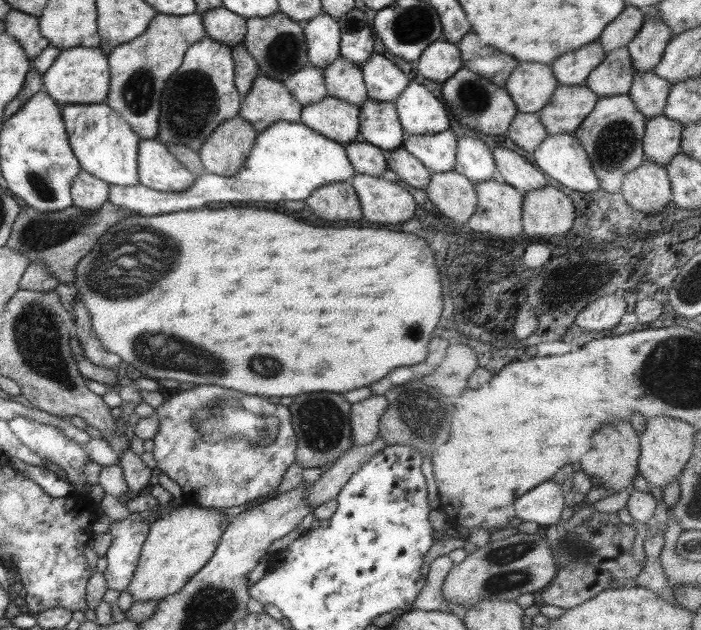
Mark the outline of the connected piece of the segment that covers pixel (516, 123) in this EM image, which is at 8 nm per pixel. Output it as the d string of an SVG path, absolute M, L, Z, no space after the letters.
M518 111L505 135L525 152L533 152L547 136L536 113L525 114Z

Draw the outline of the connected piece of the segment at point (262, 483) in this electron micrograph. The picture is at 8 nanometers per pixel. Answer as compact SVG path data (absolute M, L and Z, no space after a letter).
M197 386L193 390L170 393L170 398L154 409L159 428L153 441L153 459L159 471L167 475L181 489L191 504L207 508L231 508L253 502L255 498L276 491L294 462L296 437L289 422L289 410L283 404L271 404L271 400L255 400L259 396L247 396L227 388Z

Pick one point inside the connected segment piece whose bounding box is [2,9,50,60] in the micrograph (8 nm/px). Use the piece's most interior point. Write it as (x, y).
(23, 28)

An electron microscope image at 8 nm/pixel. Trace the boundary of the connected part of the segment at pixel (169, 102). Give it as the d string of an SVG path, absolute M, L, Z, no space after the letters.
M207 36L191 44L179 69L165 81L155 138L163 145L182 144L193 151L199 150L219 124L238 114L241 96L234 87L234 70L230 47Z

